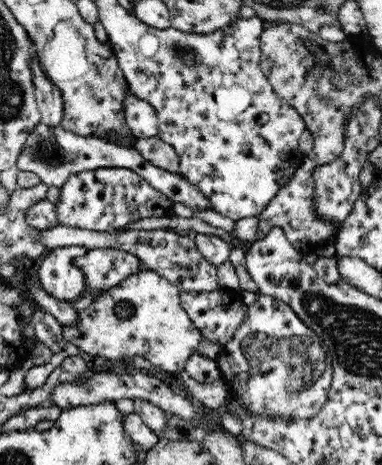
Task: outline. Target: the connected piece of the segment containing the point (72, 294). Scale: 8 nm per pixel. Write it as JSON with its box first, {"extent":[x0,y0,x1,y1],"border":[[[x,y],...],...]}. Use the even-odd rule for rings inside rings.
{"extent":[38,246,88,302],"border":[[[56,246],[48,251],[38,268],[38,280],[57,300],[72,302],[84,294],[86,282],[75,260],[88,250],[84,246]]]}

